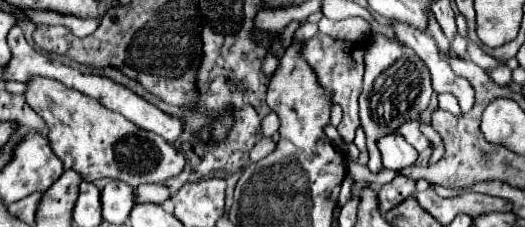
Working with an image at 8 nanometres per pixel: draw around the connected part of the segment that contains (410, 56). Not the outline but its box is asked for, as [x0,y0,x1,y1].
[360,34,432,174]

